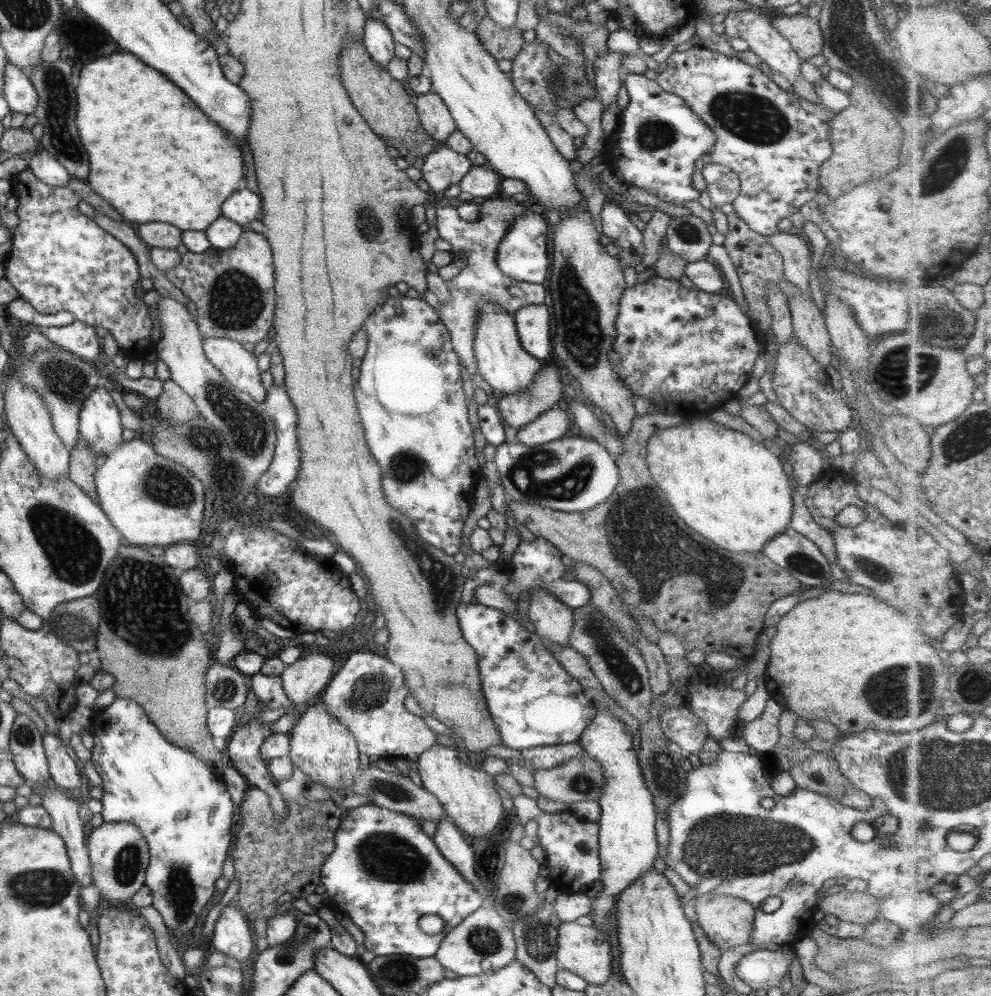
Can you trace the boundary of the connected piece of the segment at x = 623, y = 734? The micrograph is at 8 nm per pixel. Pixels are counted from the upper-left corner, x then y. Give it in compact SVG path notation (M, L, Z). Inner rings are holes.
M591 701L594 707L594 713L587 728L581 732L578 741L583 753L587 753L594 758L600 766L600 771L604 780L601 787L601 794L598 798L600 808L600 817L598 818L598 859L599 859L599 882L602 884L601 891L593 898L590 910L592 926L601 931L608 930L609 913L614 908L614 898L628 884L635 881L635 878L643 876L652 866L655 855L657 854L657 845L655 841L655 805L649 790L647 790L643 780L641 769L636 757L636 750L632 748L632 736L627 734L627 728L618 718L615 718L607 709L602 709L595 701Z

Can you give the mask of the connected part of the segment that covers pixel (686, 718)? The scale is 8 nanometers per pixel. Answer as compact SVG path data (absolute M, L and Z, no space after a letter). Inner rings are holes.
M682 706L663 709L658 721L664 738L685 752L700 751L708 738L703 721Z

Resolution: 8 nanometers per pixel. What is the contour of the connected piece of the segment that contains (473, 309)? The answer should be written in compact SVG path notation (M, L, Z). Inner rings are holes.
M489 199L483 201L479 209L479 216L475 222L467 222L459 218L455 205L436 207L435 227L438 239L449 245L448 251L455 255L465 255L465 263L461 270L447 282L449 288L448 300L440 302L437 306L439 320L449 333L449 340L453 352L458 360L464 364L467 374L471 377L477 372L473 343L475 336L476 318L478 318L478 302L490 300L498 304L509 316L516 310L528 304L543 304L545 289L541 284L522 284L521 282L505 276L495 263L495 250L499 241L506 235L512 220L520 214L527 212L532 206L518 203L515 200Z

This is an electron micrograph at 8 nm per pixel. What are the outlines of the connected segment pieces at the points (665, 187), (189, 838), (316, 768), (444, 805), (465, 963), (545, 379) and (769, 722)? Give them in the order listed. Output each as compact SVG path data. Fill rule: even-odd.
M629 73L623 81L624 87L626 88L628 102L625 104L625 110L620 113L620 123L618 128L613 134L609 137L609 143L606 146L604 152L600 154L603 158L607 167L610 167L612 170L617 170L619 174L623 177L623 181L627 183L628 186L641 188L646 193L650 195L657 196L659 200L667 202L667 204L675 204L675 206L682 206L685 202L689 200L697 200L699 192L696 192L692 188L691 175L693 174L693 162L698 160L701 155L707 153L713 147L715 143L715 134L701 121L691 110L687 107L685 102L681 100L678 96L675 96L671 93L665 92L654 80L647 79L644 75Z
M115 697L111 704L99 708L98 712L94 713L88 730L93 737L90 761L93 764L95 772L99 774L102 780L103 797L100 800L100 816L102 817L102 822L114 823L127 821L139 828L148 844L148 866L145 871L143 885L147 886L148 890L151 891L152 903L150 905L160 914L167 930L175 930L175 932L187 932L187 930L191 930L195 926L195 918L203 912L203 906L213 896L213 891L215 890L213 882L221 877L223 859L226 857L226 850L229 842L231 842L231 834L234 833L236 825L236 811L229 797L229 793L225 789L225 783L222 777L218 777L211 771L193 751L174 746L164 736L161 736L157 728L148 720L145 711L134 700Z
M315 699L302 713L289 731L289 758L293 767L299 767L308 779L325 785L336 796L346 796L346 790L352 783L359 768L359 751L353 736L343 724L339 724L324 706Z
M431 746L415 759L415 769L422 787L430 796L437 799L444 815L453 818L454 825L465 836L488 836L504 815L502 799L493 789L492 775L482 771L479 766L469 767L459 759L459 752L453 747Z
M480 906L467 915L457 926L441 939L432 956L447 970L458 977L475 976L495 972L514 960L515 941L510 927L505 924L499 913L490 906Z
M543 364L532 383L517 393L505 395L497 401L501 420L511 428L523 428L545 410L560 404L566 397L563 390L565 376L553 365Z
M768 698L763 712L755 719L742 724L741 738L748 748L770 755L779 740L778 717L782 707L772 698Z

